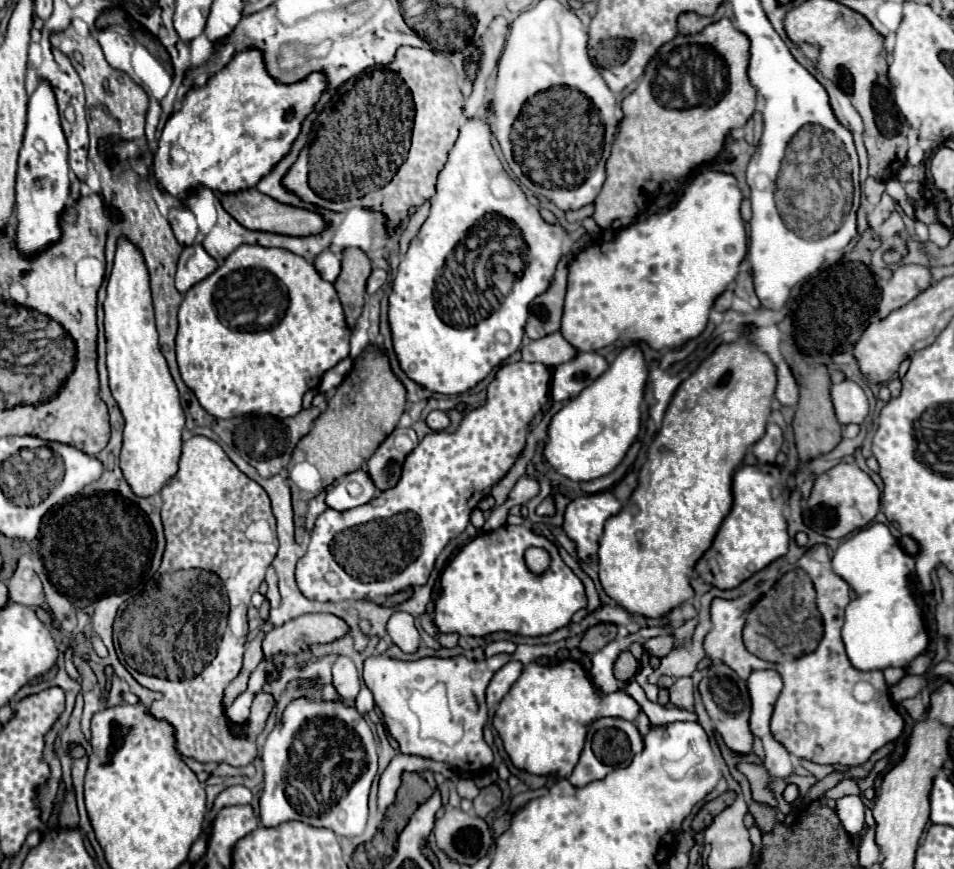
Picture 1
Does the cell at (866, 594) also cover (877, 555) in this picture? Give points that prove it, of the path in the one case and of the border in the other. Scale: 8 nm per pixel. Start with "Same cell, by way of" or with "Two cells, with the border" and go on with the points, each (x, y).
Same cell, by way of (872, 597)

